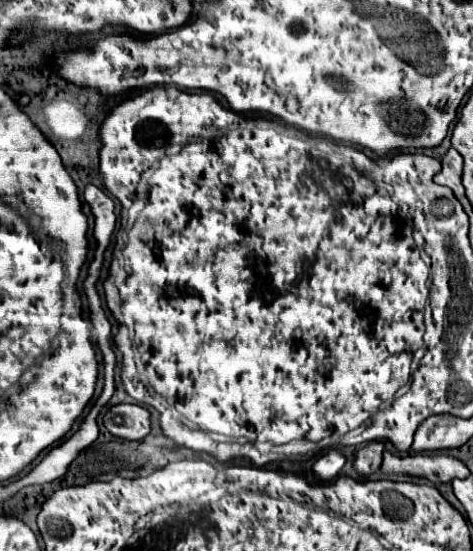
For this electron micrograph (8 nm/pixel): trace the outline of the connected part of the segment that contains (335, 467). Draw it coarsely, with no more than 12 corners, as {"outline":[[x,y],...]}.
{"outline":[[337,449],[321,455],[313,473],[331,481],[341,473],[345,455]]}

